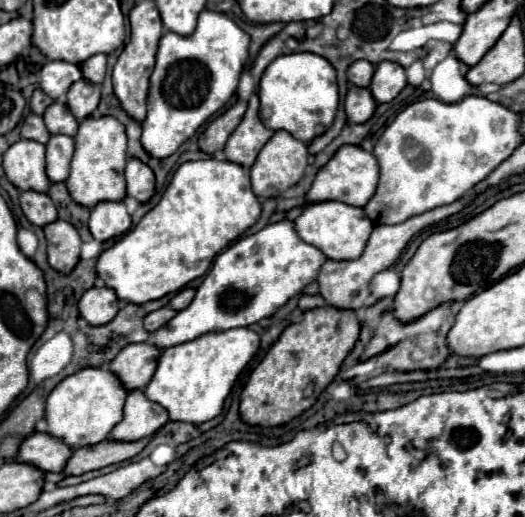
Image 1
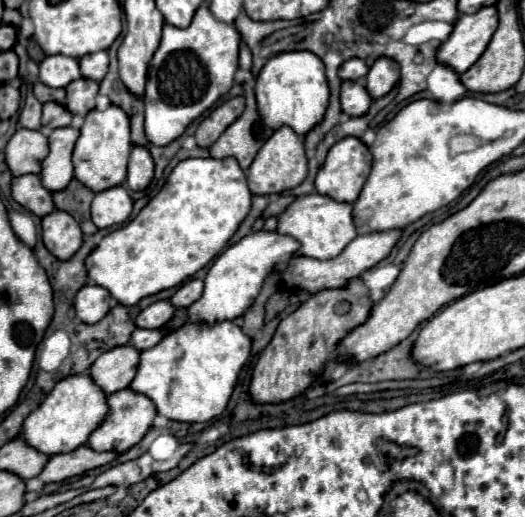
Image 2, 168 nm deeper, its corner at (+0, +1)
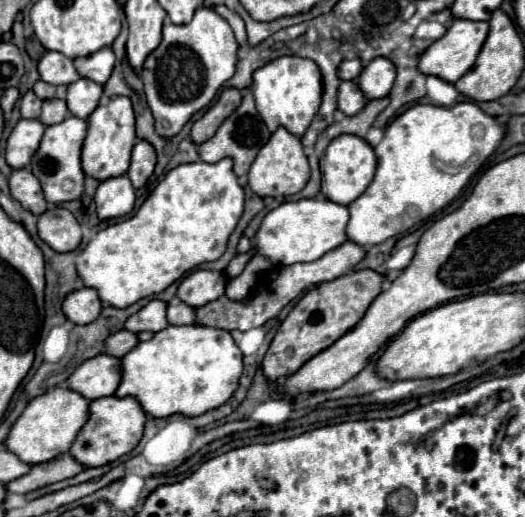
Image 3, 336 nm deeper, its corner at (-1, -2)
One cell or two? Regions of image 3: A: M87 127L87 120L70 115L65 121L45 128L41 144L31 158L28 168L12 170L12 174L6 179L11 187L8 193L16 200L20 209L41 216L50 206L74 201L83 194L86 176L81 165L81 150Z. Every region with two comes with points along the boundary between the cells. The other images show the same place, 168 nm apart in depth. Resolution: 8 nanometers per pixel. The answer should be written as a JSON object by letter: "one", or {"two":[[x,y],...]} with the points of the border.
{"A":{"two":[[29,168],[30,172],[39,182],[44,199],[49,206]]}}

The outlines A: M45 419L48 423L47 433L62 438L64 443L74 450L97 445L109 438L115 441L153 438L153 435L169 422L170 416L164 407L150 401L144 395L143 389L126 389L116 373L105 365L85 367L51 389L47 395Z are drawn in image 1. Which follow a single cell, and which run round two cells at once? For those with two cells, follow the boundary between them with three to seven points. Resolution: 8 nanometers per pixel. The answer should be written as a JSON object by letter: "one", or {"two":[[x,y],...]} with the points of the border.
{"A":{"two":[[129,391],[124,400],[122,418],[109,432],[110,437]]}}

